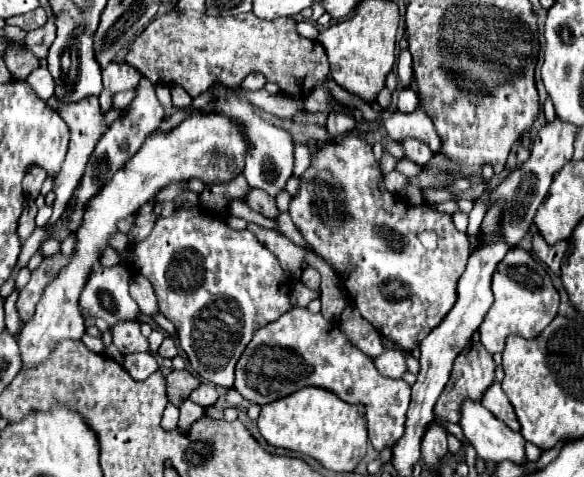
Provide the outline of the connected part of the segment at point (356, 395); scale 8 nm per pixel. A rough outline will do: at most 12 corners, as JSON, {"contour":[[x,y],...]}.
{"contour":[[321,314],[259,328],[235,388],[263,406],[305,386],[363,404],[377,450],[403,436],[411,386],[379,374]]}

